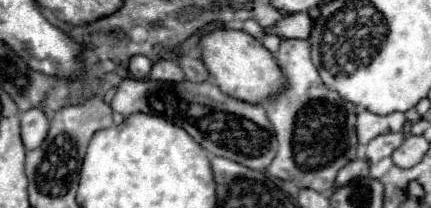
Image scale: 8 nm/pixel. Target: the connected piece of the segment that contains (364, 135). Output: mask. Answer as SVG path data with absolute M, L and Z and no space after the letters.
M368 110L358 112L358 122L356 122L356 132L358 132L358 142L368 144L380 134L390 134L390 132L400 132L406 124L406 116L402 112L394 112L388 116L378 116Z

